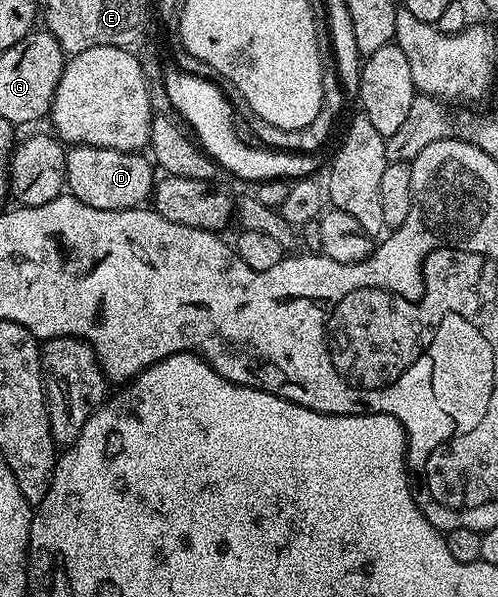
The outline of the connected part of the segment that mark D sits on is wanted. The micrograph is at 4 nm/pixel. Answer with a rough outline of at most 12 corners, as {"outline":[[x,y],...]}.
{"outline":[[72,145],[72,198],[134,210],[157,170],[142,153]]}

